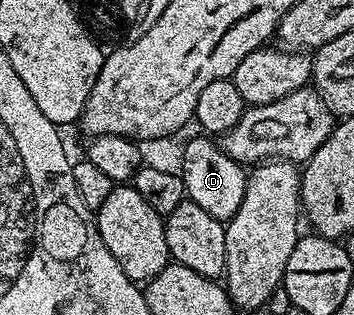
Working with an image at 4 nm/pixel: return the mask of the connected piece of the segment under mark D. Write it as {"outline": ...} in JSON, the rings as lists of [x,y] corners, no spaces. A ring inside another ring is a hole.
{"outline":[[[197,135],[182,149],[182,169],[180,176],[186,196],[189,201],[196,203],[203,211],[208,211],[212,219],[228,222],[236,211],[240,211],[240,203],[244,203],[246,190],[247,170],[237,161],[223,151],[217,140],[206,135]]]}

